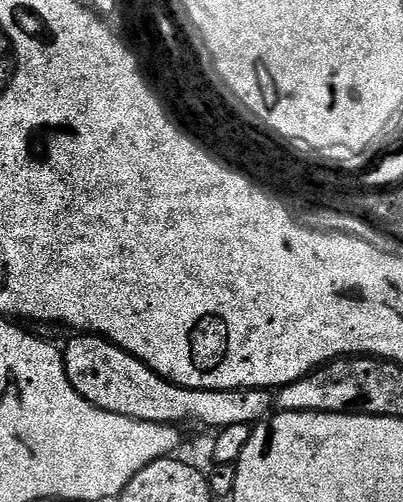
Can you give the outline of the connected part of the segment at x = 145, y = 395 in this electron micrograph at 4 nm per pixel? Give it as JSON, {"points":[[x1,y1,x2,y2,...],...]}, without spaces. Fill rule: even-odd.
{"points":[[91,334,73,335,68,345,63,345,66,378,70,378,70,386,86,398,98,410,106,410,110,414,122,414,122,418,134,418,138,422,158,422,159,424,201,424,204,430,219,430,230,426,257,425,268,419,274,412,274,396,266,388,239,388,238,390,198,390,178,386,166,378,162,378,150,366,146,366,138,358,134,358,126,350,108,341,107,336]]}

